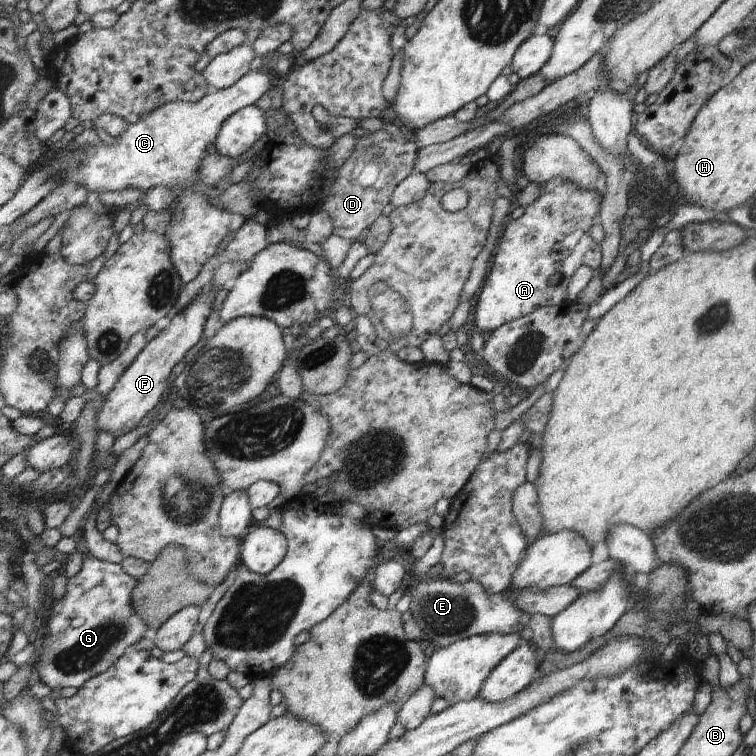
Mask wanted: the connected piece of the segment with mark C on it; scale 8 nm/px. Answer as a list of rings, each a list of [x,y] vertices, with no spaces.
[[[263,67],[256,71],[251,71],[238,80],[237,84],[226,89],[219,89],[214,93],[204,96],[196,103],[184,103],[181,101],[170,102],[154,110],[148,117],[138,123],[128,126],[128,129],[117,138],[113,145],[104,144],[103,146],[90,146],[85,151],[84,160],[78,165],[77,169],[64,169],[63,183],[77,183],[85,187],[88,191],[107,192],[107,190],[123,190],[127,186],[135,187],[141,191],[162,187],[165,185],[172,191],[175,190],[178,198],[174,206],[174,220],[169,227],[165,228],[165,236],[171,241],[171,256],[175,266],[178,268],[182,281],[186,284],[193,278],[199,276],[203,266],[211,256],[220,256],[222,245],[227,238],[235,236],[238,230],[246,223],[248,217],[239,213],[232,213],[225,209],[219,209],[217,204],[213,204],[206,195],[203,194],[203,184],[198,175],[202,160],[206,158],[205,148],[207,144],[214,144],[218,134],[222,130],[223,124],[229,120],[237,111],[241,111],[246,106],[253,105],[261,96],[271,92],[274,80],[273,71]]]

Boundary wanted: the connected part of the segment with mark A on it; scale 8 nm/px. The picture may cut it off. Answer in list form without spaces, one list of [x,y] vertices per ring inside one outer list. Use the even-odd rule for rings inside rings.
[[[560,176],[537,185],[540,188],[538,197],[526,205],[518,219],[505,227],[492,269],[478,296],[474,322],[487,335],[537,309],[548,307],[555,311],[561,308],[567,304],[571,276],[583,265],[590,266],[594,272],[602,266],[602,245],[591,238],[589,230],[599,222],[604,192],[580,187]],[[555,272],[561,272],[564,279],[551,287],[549,278]]]

